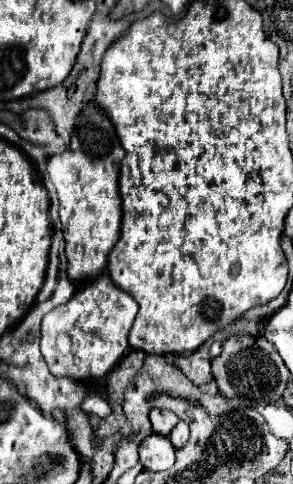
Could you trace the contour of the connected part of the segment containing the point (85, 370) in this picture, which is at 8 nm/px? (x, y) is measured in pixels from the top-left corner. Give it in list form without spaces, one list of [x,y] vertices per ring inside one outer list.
[[[106,273],[78,291],[68,303],[52,309],[42,319],[42,355],[56,377],[70,377],[82,383],[100,383],[126,355],[128,331],[138,313],[136,301],[118,289]]]

